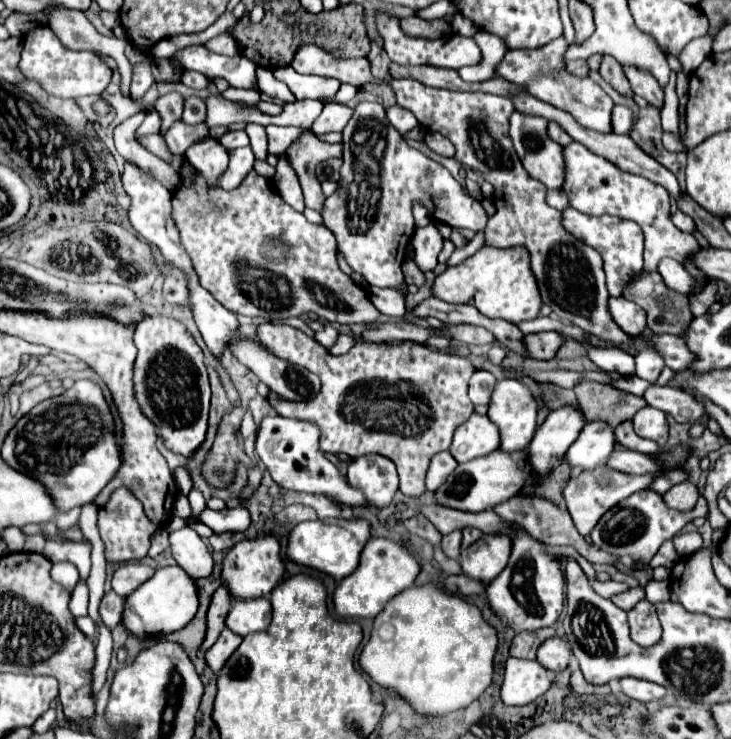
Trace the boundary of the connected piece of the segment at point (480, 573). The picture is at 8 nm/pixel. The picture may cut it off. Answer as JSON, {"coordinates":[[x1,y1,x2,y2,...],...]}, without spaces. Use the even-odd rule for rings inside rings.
{"coordinates":[[484,534,476,544,462,550,460,566,464,574,490,584,508,564,510,550,512,540,506,534]]}

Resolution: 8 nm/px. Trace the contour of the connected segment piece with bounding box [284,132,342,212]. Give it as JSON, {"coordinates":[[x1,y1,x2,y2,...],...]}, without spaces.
{"coordinates":[[302,132,284,152,292,170,296,172,302,192,304,192,304,200,306,200,306,208,312,208,316,212,322,212,324,206,324,192,320,192,320,182,316,178,316,166,322,160,328,158,340,158,342,156,342,144,328,144,318,140,312,132]]}

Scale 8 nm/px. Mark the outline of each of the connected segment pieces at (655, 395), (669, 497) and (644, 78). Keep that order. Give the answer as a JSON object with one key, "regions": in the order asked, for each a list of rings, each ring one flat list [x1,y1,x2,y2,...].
{"regions":[[[652,384,644,392,644,400,648,406,658,408,672,416,676,422,698,422,706,410,702,402,698,402,690,392,674,386,658,386]],[[682,482,664,494,664,502,670,508,678,508,678,510,686,512,686,510,692,510,696,506,698,496,700,496,700,492,692,482]],[[622,66,622,70,624,70,634,94,646,98,652,106,662,108,664,92,662,92,662,86,656,82,656,78,650,72,644,72,642,68,636,68,636,66]]]}

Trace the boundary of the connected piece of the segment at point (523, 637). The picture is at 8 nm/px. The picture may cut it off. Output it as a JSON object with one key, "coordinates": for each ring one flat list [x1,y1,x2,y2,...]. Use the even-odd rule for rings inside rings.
{"coordinates":[[538,628,538,630,520,632,520,634,516,634,516,638,514,638,514,642,512,642,510,656,532,660,532,658,536,658,538,646,540,646,544,640,552,638,554,634,556,634,554,628]]}

